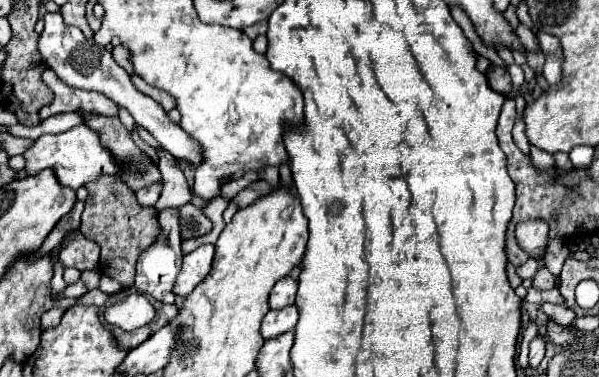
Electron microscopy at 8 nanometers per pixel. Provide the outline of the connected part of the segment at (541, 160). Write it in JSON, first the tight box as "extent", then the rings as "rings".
{"extent":[531,146,555,172],"rings":[[[531,146],[531,160],[533,160],[533,166],[535,166],[537,170],[549,172],[549,170],[555,168],[553,156],[551,156],[551,154],[545,154],[543,150],[537,150],[535,146]]]}

